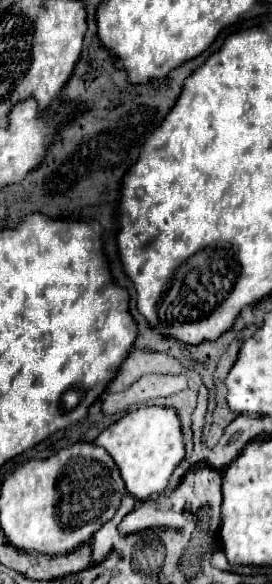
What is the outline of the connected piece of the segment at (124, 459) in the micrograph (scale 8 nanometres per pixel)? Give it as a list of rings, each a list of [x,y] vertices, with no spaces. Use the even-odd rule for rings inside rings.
[[[138,408],[110,424],[94,444],[106,448],[118,464],[126,490],[136,500],[148,500],[152,494],[162,494],[174,468],[184,460],[182,428],[176,410],[172,408]]]

